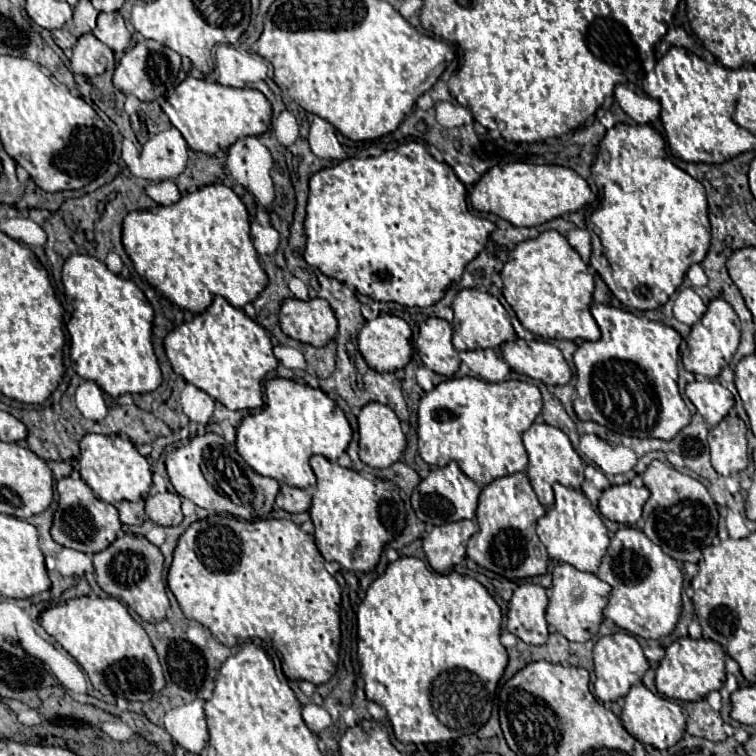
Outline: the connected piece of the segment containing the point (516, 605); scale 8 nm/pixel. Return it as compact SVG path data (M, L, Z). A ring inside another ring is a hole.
M521 584L507 612L507 630L521 638L525 644L545 644L549 636L549 626L545 620L547 592L537 584Z

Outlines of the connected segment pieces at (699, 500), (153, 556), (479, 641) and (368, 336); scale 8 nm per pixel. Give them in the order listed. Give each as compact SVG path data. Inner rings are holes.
M653 460L645 474L643 484L651 492L647 504L643 506L643 532L647 538L663 548L667 556L681 560L681 562L699 562L701 552L709 546L717 536L717 506L709 496L707 488L687 476L677 472L669 462Z
M123 534L115 542L93 556L97 584L109 596L123 600L127 608L135 610L145 622L161 622L169 610L169 598L163 584L163 554L145 536Z
M399 558L395 562L391 562L385 570L383 576L379 576L367 590L365 600L361 602L359 610L357 610L357 620L359 620L359 628L357 628L357 636L359 636L359 648L357 648L357 656L359 656L359 664L361 667L361 676L365 682L365 694L367 700L377 702L381 708L385 708L395 738L403 744L429 744L429 742L447 742L447 740L455 740L467 734L475 734L491 716L491 696L495 694L495 688L505 672L507 666L507 650L503 648L503 644L499 642L499 634L501 634L501 608L499 604L493 600L493 596L471 576L463 576L457 572L451 574L439 574L439 572L431 572L427 568L427 564L419 558Z
M381 314L359 332L359 352L377 372L395 372L411 360L411 328L393 314Z

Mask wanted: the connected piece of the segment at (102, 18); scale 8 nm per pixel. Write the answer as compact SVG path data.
M101 12L97 18L97 26L93 34L107 44L115 54L123 54L131 42L131 34L125 26L125 20L119 12Z

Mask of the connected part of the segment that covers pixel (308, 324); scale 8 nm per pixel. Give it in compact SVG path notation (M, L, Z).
M321 298L285 300L279 322L287 336L311 346L327 346L337 334L337 318L329 302Z

